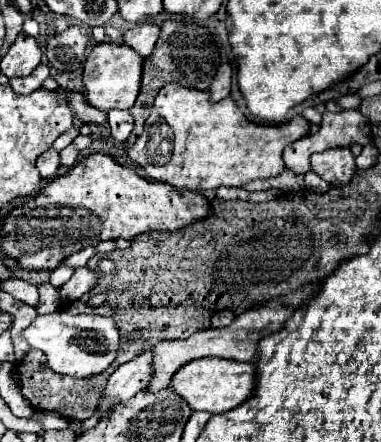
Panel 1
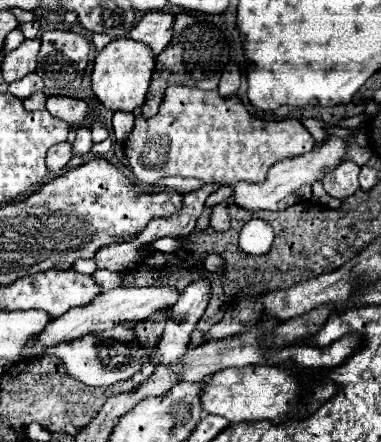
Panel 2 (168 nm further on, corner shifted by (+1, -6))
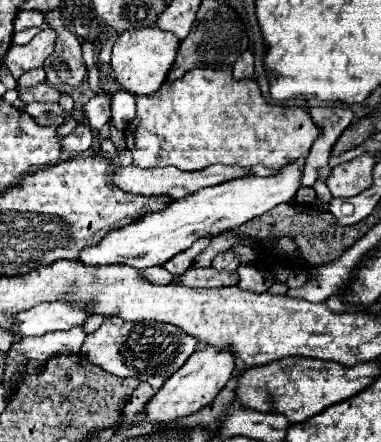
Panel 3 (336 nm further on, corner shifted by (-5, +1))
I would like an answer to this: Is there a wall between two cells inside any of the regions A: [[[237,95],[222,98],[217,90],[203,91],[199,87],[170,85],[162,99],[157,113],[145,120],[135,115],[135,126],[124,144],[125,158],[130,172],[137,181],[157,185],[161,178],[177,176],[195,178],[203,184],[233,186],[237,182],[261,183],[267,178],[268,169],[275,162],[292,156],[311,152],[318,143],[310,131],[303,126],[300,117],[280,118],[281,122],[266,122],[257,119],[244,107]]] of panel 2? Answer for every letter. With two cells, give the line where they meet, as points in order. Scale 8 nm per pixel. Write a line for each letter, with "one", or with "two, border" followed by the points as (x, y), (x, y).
A: one

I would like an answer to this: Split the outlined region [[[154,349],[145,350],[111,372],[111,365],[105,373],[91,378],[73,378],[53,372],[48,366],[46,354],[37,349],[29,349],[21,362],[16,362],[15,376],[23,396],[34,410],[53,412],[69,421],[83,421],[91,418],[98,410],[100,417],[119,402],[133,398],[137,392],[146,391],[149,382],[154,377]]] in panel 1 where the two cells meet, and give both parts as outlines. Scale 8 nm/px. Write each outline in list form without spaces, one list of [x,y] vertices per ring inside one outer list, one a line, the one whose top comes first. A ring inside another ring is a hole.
[[[154,349],[145,350],[119,366],[110,374],[109,381],[104,390],[98,411],[100,417],[107,414],[109,409],[119,402],[125,402],[133,398],[137,392],[146,391],[149,382],[154,377]]]
[[[29,349],[21,362],[16,362],[15,376],[22,390],[23,396],[34,410],[53,412],[69,421],[83,421],[91,418],[98,410],[104,390],[109,381],[111,365],[105,373],[91,378],[73,378],[53,372],[48,366],[46,354],[37,349]]]

